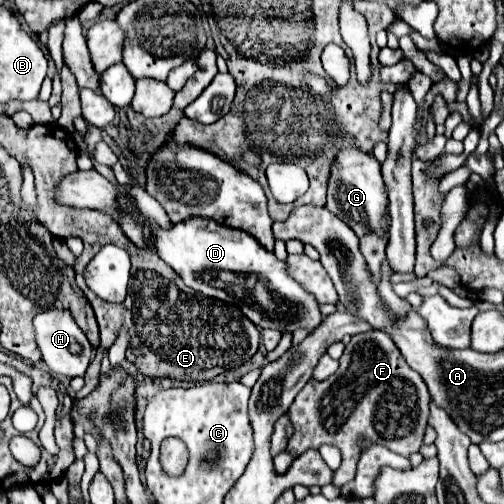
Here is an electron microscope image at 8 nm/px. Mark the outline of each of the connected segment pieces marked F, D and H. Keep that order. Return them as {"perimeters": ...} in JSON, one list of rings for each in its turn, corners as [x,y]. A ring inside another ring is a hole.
{"perimeters":[[[[365,332],[365,334],[355,334],[351,342],[345,346],[343,356],[339,358],[339,370],[333,376],[329,376],[323,382],[311,378],[305,384],[305,388],[297,394],[295,402],[291,404],[287,416],[293,424],[293,436],[287,444],[287,452],[291,456],[299,456],[303,454],[303,450],[317,448],[321,444],[333,444],[341,450],[343,462],[341,462],[341,468],[333,474],[333,486],[341,488],[355,476],[355,468],[359,462],[357,442],[361,438],[375,444],[385,444],[385,448],[401,456],[411,456],[421,448],[423,432],[429,416],[429,392],[427,392],[427,386],[423,384],[423,378],[415,370],[411,370],[411,366],[405,362],[405,358],[401,356],[399,348],[395,346],[389,334]]],[[[199,216],[173,224],[171,228],[163,228],[151,220],[151,232],[159,258],[167,262],[189,288],[239,306],[255,326],[281,328],[281,332],[293,332],[297,328],[313,330],[319,326],[321,312],[315,296],[291,280],[285,262],[277,260],[273,252],[267,252],[247,232]]],[[[43,310],[33,318],[33,326],[35,326],[35,340],[37,346],[43,354],[43,362],[49,366],[49,372],[53,374],[61,374],[61,376],[83,376],[89,362],[91,362],[91,344],[87,340],[87,336],[83,334],[83,330],[77,326],[77,322],[73,320],[69,310]]]]}

